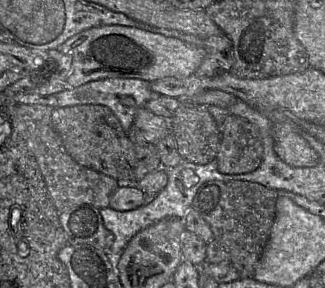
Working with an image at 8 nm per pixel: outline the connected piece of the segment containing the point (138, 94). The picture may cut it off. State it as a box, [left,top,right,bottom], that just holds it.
[56,78,157,132]

